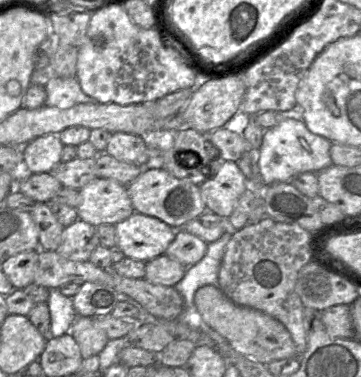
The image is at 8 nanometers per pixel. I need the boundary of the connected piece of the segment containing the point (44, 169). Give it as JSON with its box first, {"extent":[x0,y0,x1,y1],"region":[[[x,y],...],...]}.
{"extent":[22,133,64,173],"region":[[[59,133],[40,136],[22,147],[23,168],[27,173],[50,173],[61,163],[64,145]]]}

